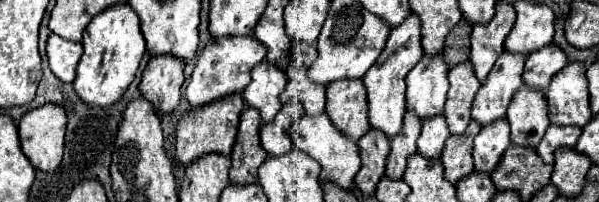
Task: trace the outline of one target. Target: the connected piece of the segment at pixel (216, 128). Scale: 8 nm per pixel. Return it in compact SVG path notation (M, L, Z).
M232 95L226 99L214 101L198 111L184 113L182 119L178 121L178 129L176 129L176 157L178 157L178 161L184 165L190 165L208 153L218 153L218 155L230 157L234 143L236 143L236 131L240 125L242 109L244 109L242 97Z

